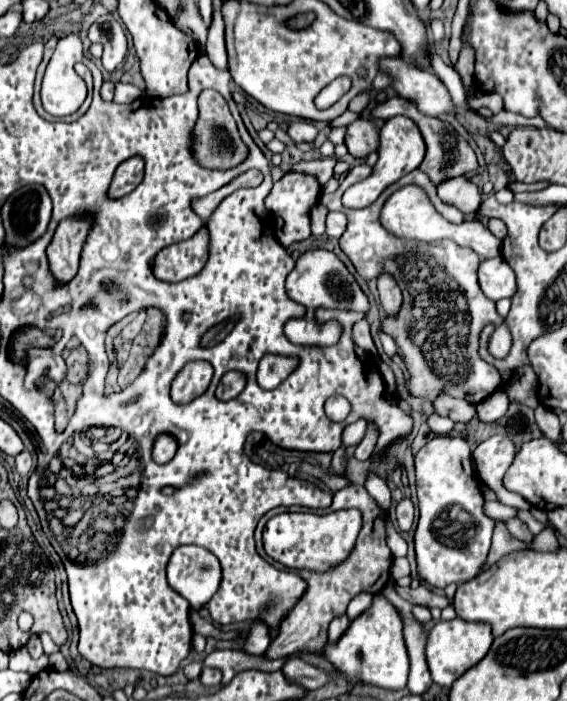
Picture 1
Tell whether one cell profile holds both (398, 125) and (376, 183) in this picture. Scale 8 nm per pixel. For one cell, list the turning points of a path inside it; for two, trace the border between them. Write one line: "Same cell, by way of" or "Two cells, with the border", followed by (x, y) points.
Same cell, by way of (384, 174)

